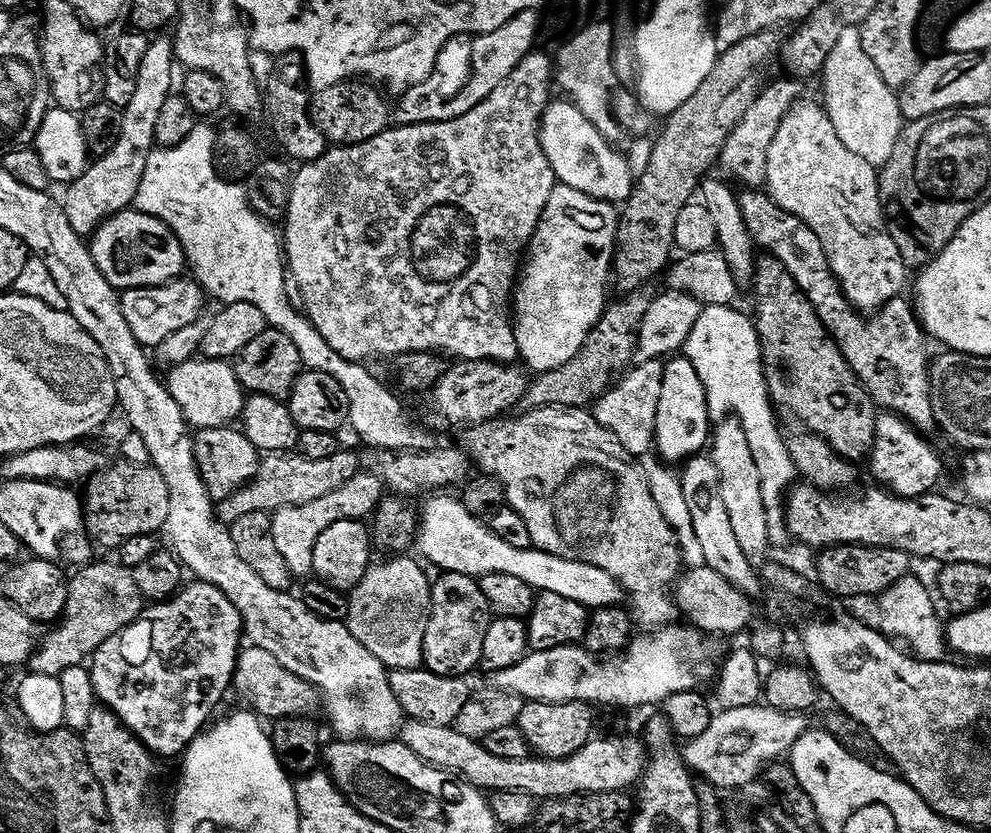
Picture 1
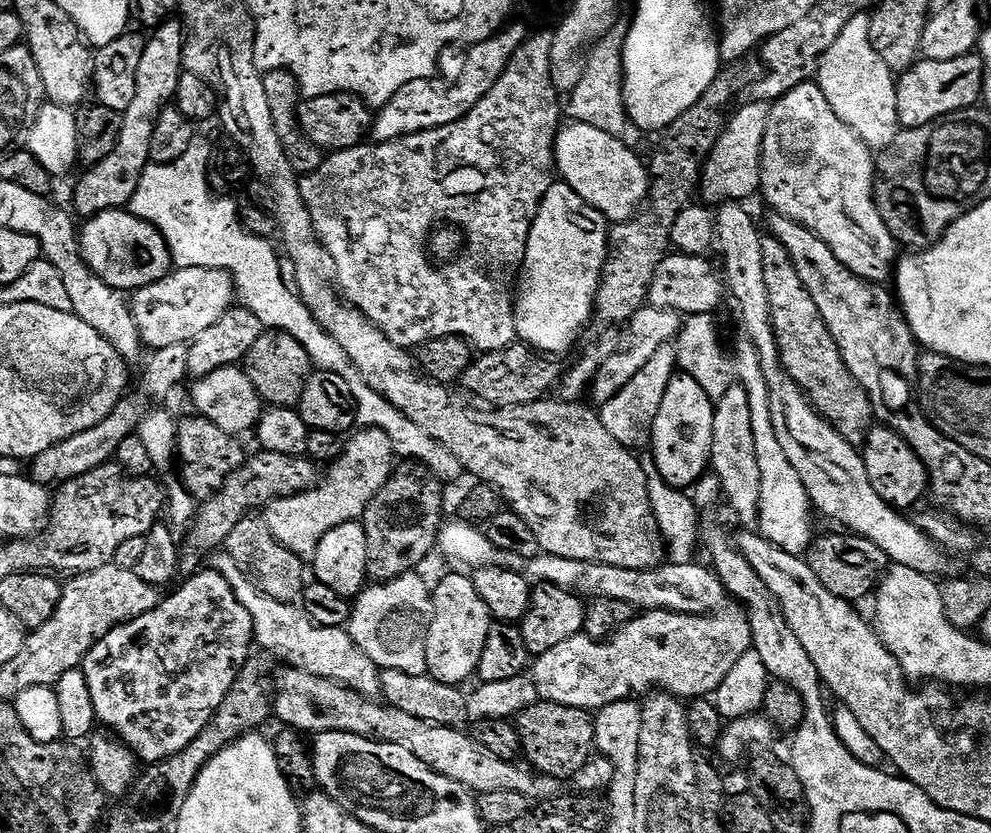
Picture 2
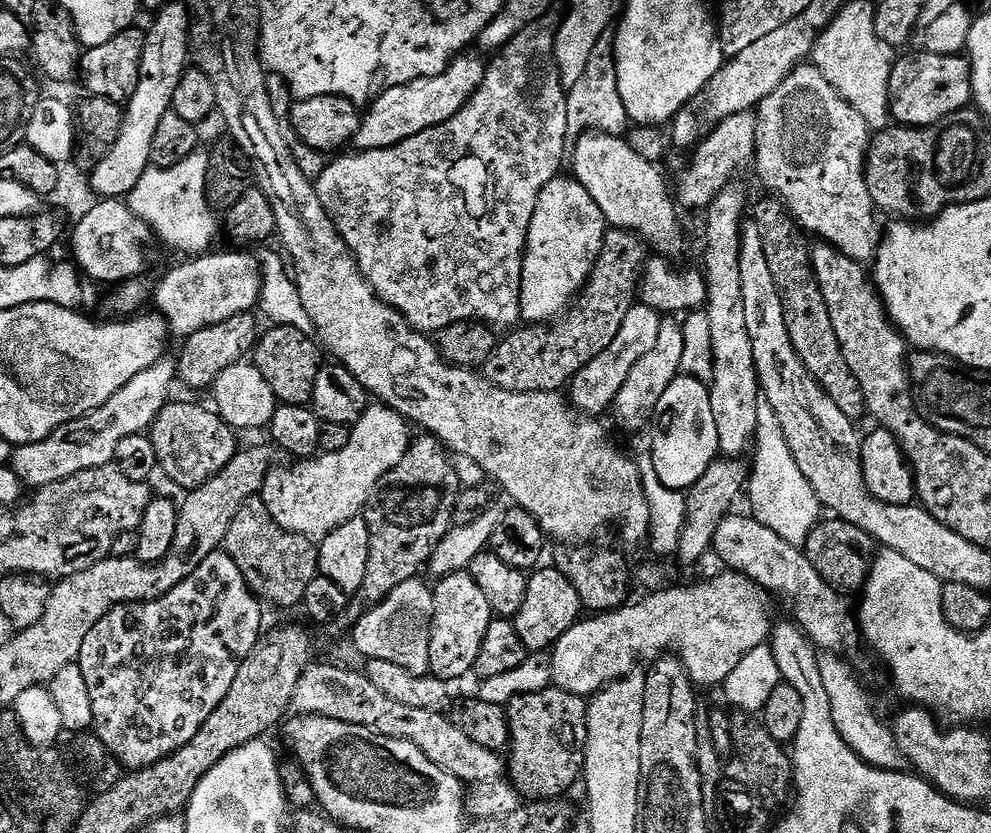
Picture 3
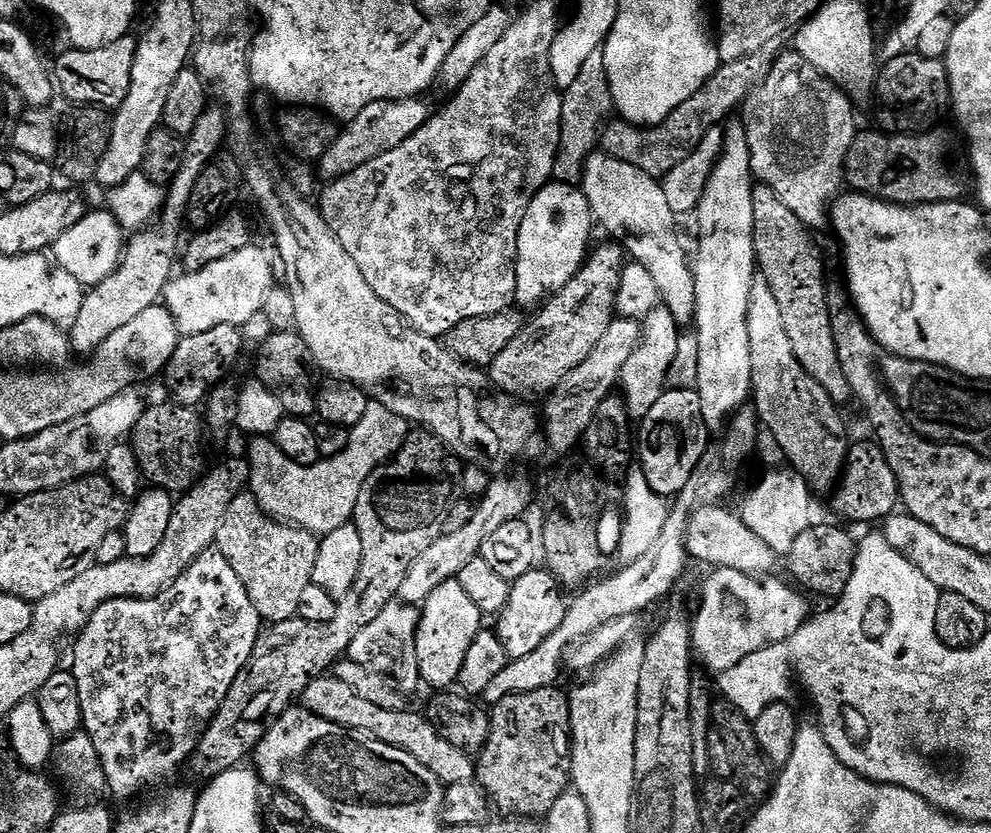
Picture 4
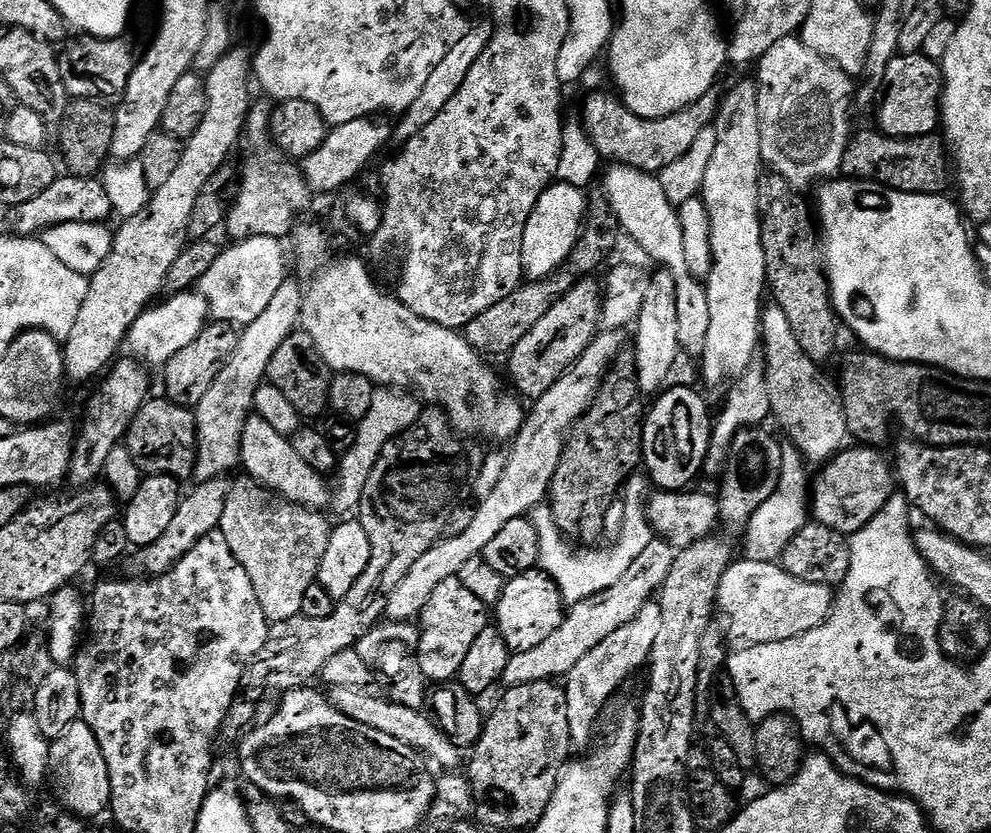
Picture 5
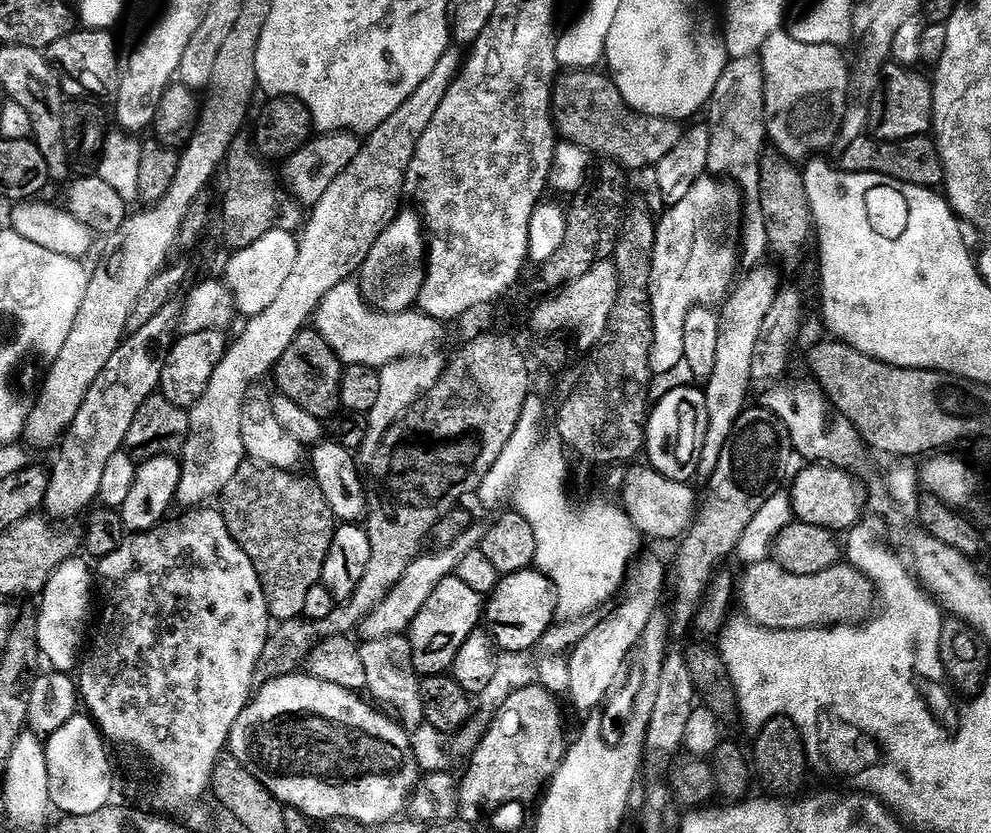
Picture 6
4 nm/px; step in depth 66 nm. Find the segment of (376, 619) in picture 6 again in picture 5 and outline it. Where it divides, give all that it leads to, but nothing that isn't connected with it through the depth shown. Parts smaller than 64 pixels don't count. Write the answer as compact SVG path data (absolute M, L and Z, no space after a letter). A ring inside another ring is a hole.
M616 330L597 331L590 346L582 350L580 357L562 374L562 378L558 378L558 382L554 382L546 394L535 397L533 404L536 405L532 412L530 408L525 415L524 425L511 441L512 449L508 452L508 461L500 468L498 482L483 497L480 509L477 507L473 511L470 526L466 526L462 534L441 539L429 552L422 554L414 566L410 566L410 574L406 574L406 578L402 578L402 582L398 582L398 586L388 596L386 616L389 621L415 621L424 611L426 602L430 602L430 594L434 594L436 587L459 577L463 564L481 555L485 546L498 535L498 530L506 526L506 522L514 522L514 518L519 516L527 517L533 508L545 501L564 453L564 441L568 439L572 425L592 405L592 399L604 377L609 375L610 365L620 354L620 336L621 333Z

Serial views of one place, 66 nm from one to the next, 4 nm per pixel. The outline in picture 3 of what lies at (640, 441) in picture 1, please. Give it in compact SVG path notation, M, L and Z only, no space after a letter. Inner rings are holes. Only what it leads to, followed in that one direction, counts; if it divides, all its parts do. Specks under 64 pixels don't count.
M664 318L660 321L658 342L654 350L630 370L630 378L626 378L626 386L618 394L614 405L616 420L628 432L640 432L653 423L658 402L662 402L662 394L666 394L666 386L674 382L681 375L682 366L682 334L684 333L681 321L676 318Z

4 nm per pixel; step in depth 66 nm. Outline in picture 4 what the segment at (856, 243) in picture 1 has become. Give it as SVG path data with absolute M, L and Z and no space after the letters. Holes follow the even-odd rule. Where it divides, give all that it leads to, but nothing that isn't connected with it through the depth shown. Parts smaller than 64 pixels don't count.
M787 52L777 56L768 77L748 97L742 108L742 123L748 136L753 177L759 183L770 186L770 190L774 190L774 194L778 194L778 198L782 198L782 202L798 214L803 224L819 230L823 224L825 227L829 223L830 198L835 197L843 189L840 187L846 184L844 163L858 135L856 116L852 113L854 104L843 88L837 88L818 69L810 66L799 52Z

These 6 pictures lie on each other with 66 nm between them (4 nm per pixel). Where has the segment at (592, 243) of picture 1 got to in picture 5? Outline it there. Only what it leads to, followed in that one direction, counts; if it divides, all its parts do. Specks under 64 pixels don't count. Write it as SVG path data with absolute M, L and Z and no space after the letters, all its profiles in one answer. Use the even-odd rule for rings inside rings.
M553 182L537 198L520 239L520 266L529 281L544 280L551 276L574 250L586 219L584 195L579 188Z

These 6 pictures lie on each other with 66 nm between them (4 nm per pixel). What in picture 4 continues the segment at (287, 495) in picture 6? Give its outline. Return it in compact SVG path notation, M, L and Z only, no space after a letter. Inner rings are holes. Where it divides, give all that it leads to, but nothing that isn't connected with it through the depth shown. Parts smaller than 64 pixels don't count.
M241 494L230 502L215 547L234 566L234 574L242 578L242 586L246 586L246 594L254 602L261 621L277 624L296 616L302 593L313 584L314 562L318 562L320 549L317 533L277 522L260 508L254 496Z

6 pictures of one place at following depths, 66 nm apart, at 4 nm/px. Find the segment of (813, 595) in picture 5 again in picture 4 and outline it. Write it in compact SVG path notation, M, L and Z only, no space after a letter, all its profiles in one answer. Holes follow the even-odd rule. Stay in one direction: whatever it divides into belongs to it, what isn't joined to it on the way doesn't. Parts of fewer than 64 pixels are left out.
M730 568L709 572L712 573L704 580L696 617L693 615L690 620L692 651L709 673L722 674L742 662L742 658L789 640L810 618L805 593L795 592L780 580L772 580L776 578L761 578Z

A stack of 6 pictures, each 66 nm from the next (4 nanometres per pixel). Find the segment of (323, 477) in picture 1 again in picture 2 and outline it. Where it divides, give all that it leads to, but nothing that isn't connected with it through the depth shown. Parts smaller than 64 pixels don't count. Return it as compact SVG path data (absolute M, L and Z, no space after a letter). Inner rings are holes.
M263 450L257 453L257 456L249 455L243 466L234 470L230 478L226 478L222 490L218 490L209 500L199 505L196 519L190 525L192 533L188 536L188 548L186 544L182 552L181 573L195 573L201 567L200 559L204 555L207 557L227 545L230 530L234 530L238 522L267 508L271 500L276 500L280 496L297 496L299 492L308 492L316 487L318 468L313 461L302 456L287 456Z

